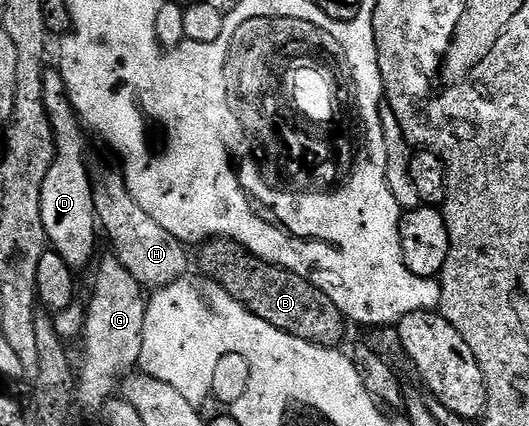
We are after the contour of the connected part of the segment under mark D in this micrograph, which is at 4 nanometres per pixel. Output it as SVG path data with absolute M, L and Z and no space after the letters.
M58 70L45 71L44 101L50 126L56 133L56 157L50 166L50 174L46 174L46 182L42 182L42 226L48 236L51 251L57 252L72 269L81 270L91 262L96 250L96 232L98 236L92 176L84 161L85 129L68 100L66 82Z

